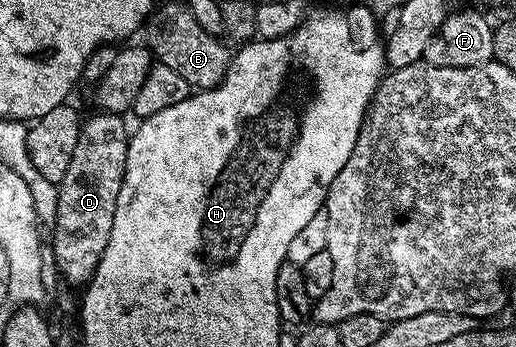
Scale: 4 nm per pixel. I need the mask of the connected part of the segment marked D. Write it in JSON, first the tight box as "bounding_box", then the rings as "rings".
{"bounding_box":[52,111,128,285],"rings":[[[99,111],[98,116],[85,117],[82,129],[76,138],[76,150],[64,178],[57,184],[58,205],[52,229],[52,247],[55,250],[56,266],[67,285],[90,283],[96,266],[108,246],[112,234],[112,214],[116,214],[116,198],[124,182],[126,155],[128,154],[128,128],[117,112]]]}

